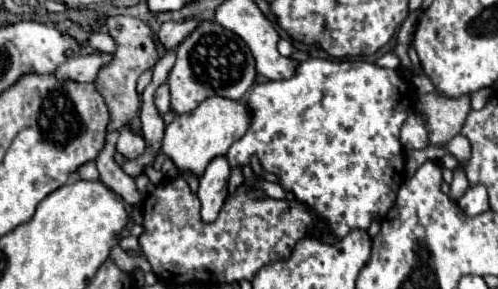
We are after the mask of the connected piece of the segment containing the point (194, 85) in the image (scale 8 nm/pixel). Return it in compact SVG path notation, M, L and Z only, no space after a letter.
M200 22L198 28L176 50L176 64L168 76L172 110L176 114L190 112L210 96L226 96L232 100L240 100L254 84L254 78L254 56L250 54L246 42L242 42L242 38L216 22Z

